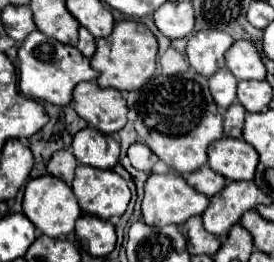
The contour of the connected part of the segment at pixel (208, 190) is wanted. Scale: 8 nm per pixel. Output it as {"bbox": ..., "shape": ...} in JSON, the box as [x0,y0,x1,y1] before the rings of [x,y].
{"bbox":[186,165,226,197],"shape":[[[210,165],[200,167],[198,171],[190,173],[186,179],[188,179],[188,185],[190,187],[194,187],[198,193],[204,193],[206,197],[216,195],[226,185],[226,179],[220,173],[214,173],[210,169]]]}

